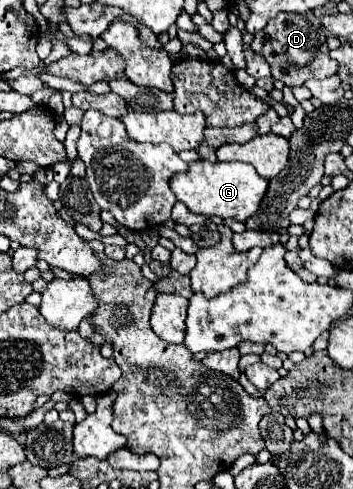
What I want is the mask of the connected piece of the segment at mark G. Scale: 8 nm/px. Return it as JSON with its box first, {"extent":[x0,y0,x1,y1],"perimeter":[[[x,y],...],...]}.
{"extent":[171,161,267,221],"perimeter":[[[195,161],[189,163],[187,173],[179,173],[171,177],[171,191],[175,191],[177,199],[187,205],[191,213],[199,213],[205,217],[221,217],[247,221],[257,209],[267,191],[267,181],[257,175],[257,171],[247,163],[211,163],[211,161]]]}

